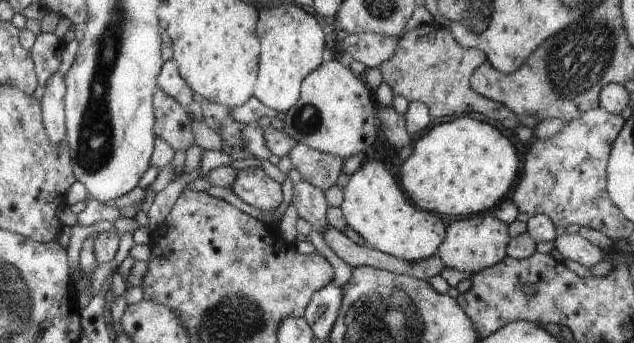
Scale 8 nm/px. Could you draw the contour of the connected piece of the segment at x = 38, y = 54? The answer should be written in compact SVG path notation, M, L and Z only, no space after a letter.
M41 33L34 42L30 53L35 63L35 72L39 85L44 87L47 79L58 70L64 42L53 33Z

